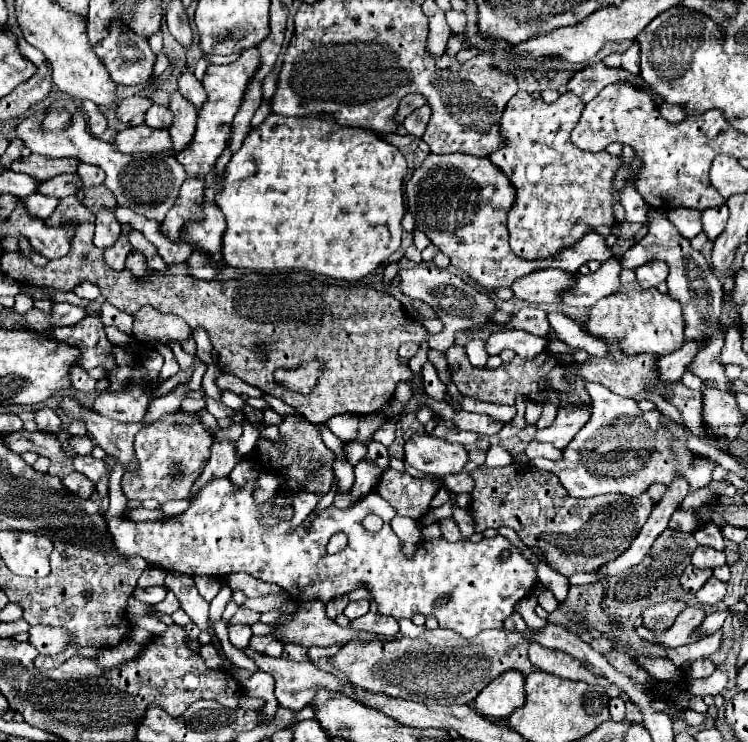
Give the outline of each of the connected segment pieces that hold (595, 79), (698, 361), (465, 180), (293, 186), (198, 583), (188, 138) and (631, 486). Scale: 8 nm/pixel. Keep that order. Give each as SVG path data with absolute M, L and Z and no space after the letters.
M599 61L599 63L591 63L591 65L587 65L585 69L577 71L577 73L569 79L567 89L569 89L571 93L575 93L577 97L581 97L585 103L589 103L593 97L597 97L597 93L599 93L605 85L619 83L619 81L629 83L629 85L635 85L635 87L639 87L639 89L645 89L645 91L653 97L653 101L655 101L657 105L661 103L659 95L655 95L655 91L651 89L651 85L645 83L641 75L633 75L633 73L621 69L621 67L617 67L617 69L607 67L607 65L601 63L601 61Z
M649 209L649 215L653 217L649 225L649 233L629 249L621 257L623 269L637 269L639 265L645 265L647 261L659 259L669 265L669 295L681 303L683 307L683 321L685 321L685 341L703 341L705 345L695 355L695 361L687 365L687 371L697 375L703 383L713 383L715 389L731 393L731 379L725 375L725 365L719 361L725 333L721 331L719 317L721 317L721 299L723 299L723 285L717 279L715 273L711 273L707 259L701 255L701 251L695 251L689 241L683 239L683 235L671 225L669 219L663 217L661 211Z
M429 153L425 161L405 181L405 203L407 209L413 213L419 229L441 253L451 259L453 267L465 271L485 289L511 287L515 279L537 269L555 267L567 273L577 273L577 269L591 259L605 263L613 257L611 247L607 247L605 243L605 237L593 231L587 233L583 241L577 241L571 249L563 249L563 253L557 253L555 257L539 261L515 257L515 253L511 253L507 233L507 213L513 205L513 197L515 189L499 167L495 167L487 157L465 153Z
M271 113L257 129L249 131L243 147L231 157L229 165L225 167L225 177L221 181L221 193L215 195L215 203L225 213L225 219L227 219L227 231L223 235L223 259L229 267L239 267L239 269L259 269L259 271L301 269L301 271L325 275L339 281L359 281L365 275L369 275L375 267L385 263L401 245L401 233L403 233L401 219L405 213L405 205L403 205L405 177L407 177L407 161L401 155L401 151L369 131L339 127L333 121L333 117L325 117L325 115L291 119L291 117Z
M193 577L193 581L195 581L195 587L197 587L199 595L201 595L205 601L211 601L211 599L219 593L221 581L215 579L215 577Z
M179 91L171 93L169 109L173 113L173 123L169 127L169 133L171 133L173 147L179 153L193 141L195 125L197 125L197 111Z
M585 381L585 391L589 393L593 405L591 421L561 451L563 457L559 461L541 457L531 461L537 469L555 473L571 497L587 499L603 493L637 497L651 483L669 485L675 475L687 477L689 491L697 491L711 483L711 471L717 467L717 463L687 451L687 437L681 425L673 421L659 425L657 409L643 413L635 399L621 397L609 391L605 385Z

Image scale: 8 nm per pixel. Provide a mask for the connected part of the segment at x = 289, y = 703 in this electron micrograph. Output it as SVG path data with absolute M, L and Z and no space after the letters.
M249 649L245 653L255 659L261 671L267 671L275 677L275 697L281 707L291 711L301 711L319 685L329 689L341 689L341 681L331 673L317 669L313 663L295 663L283 657L255 657Z

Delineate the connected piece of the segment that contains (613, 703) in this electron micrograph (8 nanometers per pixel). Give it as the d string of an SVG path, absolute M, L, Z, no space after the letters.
M611 699L609 701L609 713L613 721L625 721L625 703L623 699Z

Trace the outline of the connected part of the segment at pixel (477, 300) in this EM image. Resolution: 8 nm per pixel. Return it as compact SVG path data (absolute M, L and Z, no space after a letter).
M415 265L411 269L401 269L399 271L401 277L401 285L399 289L411 297L411 299L421 299L425 301L435 313L437 317L443 321L445 331L441 331L439 335L429 339L429 347L435 351L445 353L455 339L455 333L459 329L473 329L473 327L483 327L491 321L491 315L497 311L495 301L479 287L463 281L459 275L455 275L449 269L437 269L437 267L423 267L423 265Z

